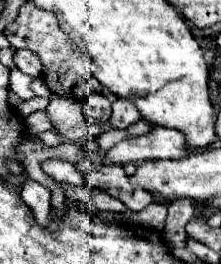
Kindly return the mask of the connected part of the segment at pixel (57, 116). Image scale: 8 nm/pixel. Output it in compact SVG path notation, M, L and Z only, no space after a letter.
M52 94L46 112L56 126L56 132L66 136L68 140L80 140L80 138L88 138L88 136L94 138L100 132L114 130L114 128L110 128L110 120L106 120L106 124L90 124L86 120L86 116L82 116L80 102L64 98L64 96Z

